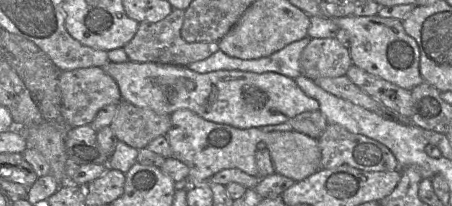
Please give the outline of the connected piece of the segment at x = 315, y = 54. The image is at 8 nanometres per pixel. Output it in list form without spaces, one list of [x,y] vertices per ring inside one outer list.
[[[313,38],[300,54],[301,75],[311,80],[346,75],[351,65],[348,49],[336,38]]]

